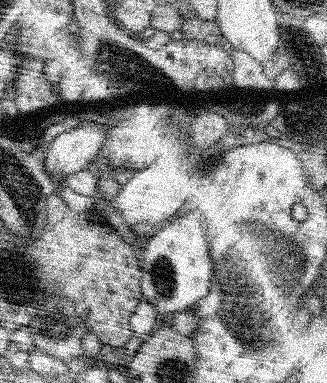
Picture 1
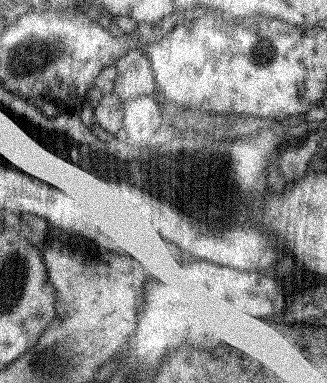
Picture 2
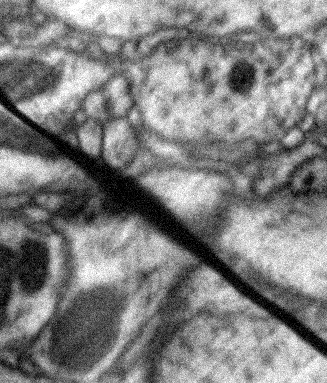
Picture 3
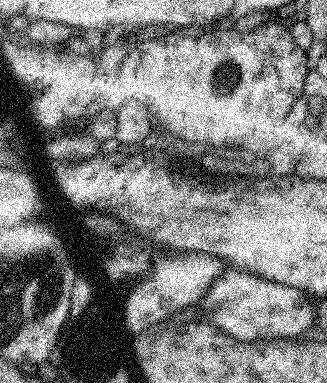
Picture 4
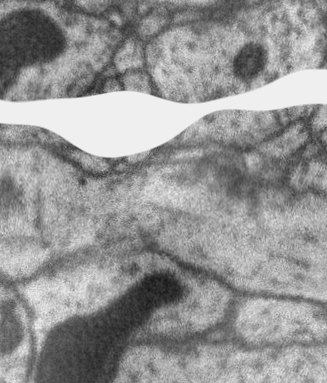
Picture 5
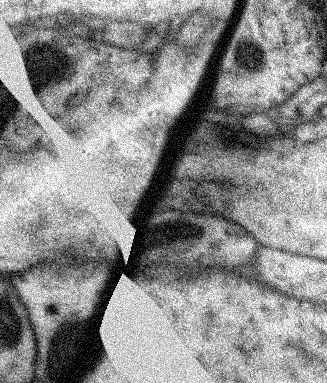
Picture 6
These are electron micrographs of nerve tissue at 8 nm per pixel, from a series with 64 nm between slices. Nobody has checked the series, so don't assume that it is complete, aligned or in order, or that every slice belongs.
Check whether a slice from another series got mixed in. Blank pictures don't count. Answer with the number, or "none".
1

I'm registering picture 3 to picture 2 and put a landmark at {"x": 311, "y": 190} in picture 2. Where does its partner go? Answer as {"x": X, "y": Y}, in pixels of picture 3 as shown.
{"x": 290, "y": 213}

